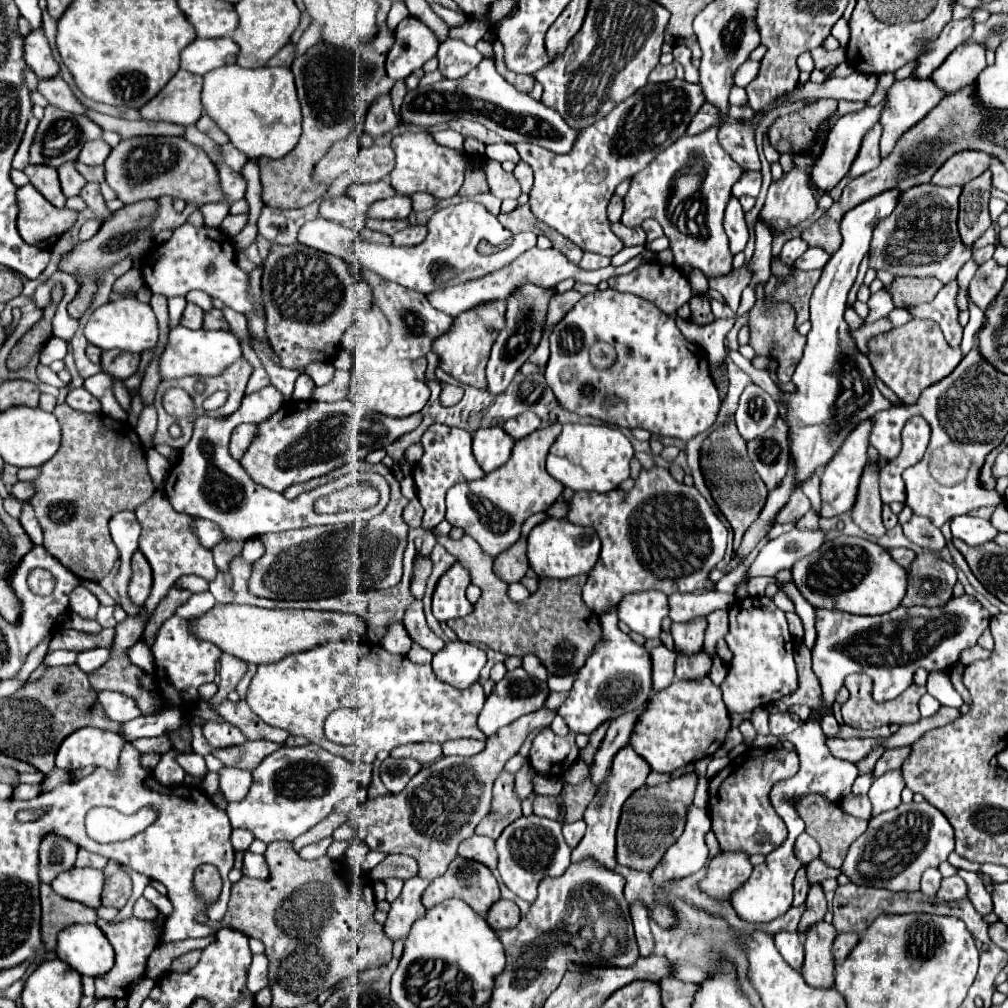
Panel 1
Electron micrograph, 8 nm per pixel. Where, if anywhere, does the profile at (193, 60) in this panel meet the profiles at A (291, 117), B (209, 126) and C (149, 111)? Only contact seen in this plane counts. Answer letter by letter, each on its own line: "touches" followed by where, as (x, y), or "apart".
A: touches (218, 67)
B: apart
C: touches (191, 71)

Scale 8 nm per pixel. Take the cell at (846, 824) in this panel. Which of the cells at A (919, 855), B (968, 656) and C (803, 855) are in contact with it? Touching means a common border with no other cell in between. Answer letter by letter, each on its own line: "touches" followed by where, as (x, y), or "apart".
A: touches (851, 844)
B: apart
C: touches (815, 841)

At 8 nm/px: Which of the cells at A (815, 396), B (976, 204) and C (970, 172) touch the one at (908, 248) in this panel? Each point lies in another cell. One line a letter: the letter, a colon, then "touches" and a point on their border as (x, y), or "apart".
A: touches (880, 221)
B: touches (957, 222)
C: touches (946, 186)

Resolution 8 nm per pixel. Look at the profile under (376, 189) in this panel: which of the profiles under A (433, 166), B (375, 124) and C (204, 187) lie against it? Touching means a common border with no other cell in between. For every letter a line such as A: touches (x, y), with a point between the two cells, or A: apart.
A: touches (393, 187)
B: apart
C: apart

